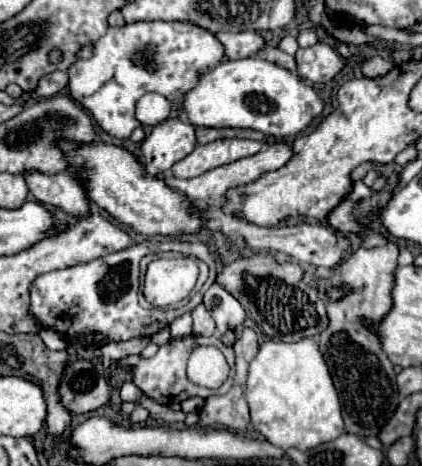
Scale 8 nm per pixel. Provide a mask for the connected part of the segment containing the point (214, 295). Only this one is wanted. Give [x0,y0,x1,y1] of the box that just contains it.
[203,282,245,334]

